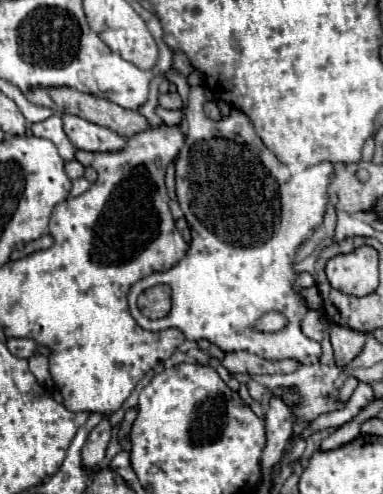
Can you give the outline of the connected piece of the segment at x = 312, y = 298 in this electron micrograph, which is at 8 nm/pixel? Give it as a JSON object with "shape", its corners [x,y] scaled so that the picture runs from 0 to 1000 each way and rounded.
{"shape":[[[825,577],[812,583],[794,585],[783,591],[789,605],[799,607],[799,617],[807,626],[833,628],[841,623],[843,607],[833,595],[830,583]]]}

